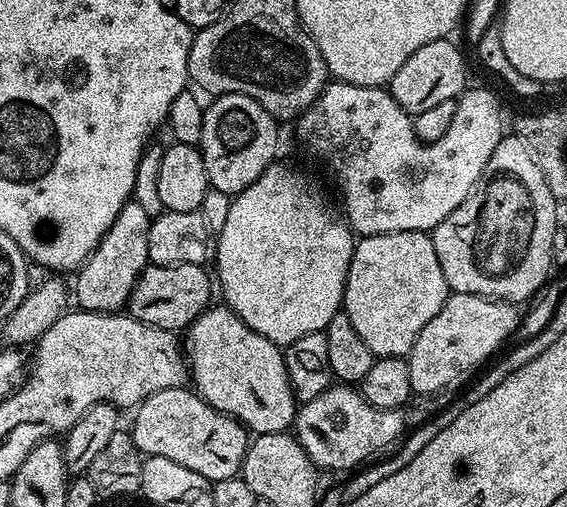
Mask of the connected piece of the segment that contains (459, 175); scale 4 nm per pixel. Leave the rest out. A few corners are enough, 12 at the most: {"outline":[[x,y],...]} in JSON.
{"outline":[[328,83],[299,140],[360,237],[430,233],[475,188],[503,112],[468,87],[445,138],[387,144],[387,104]]}

